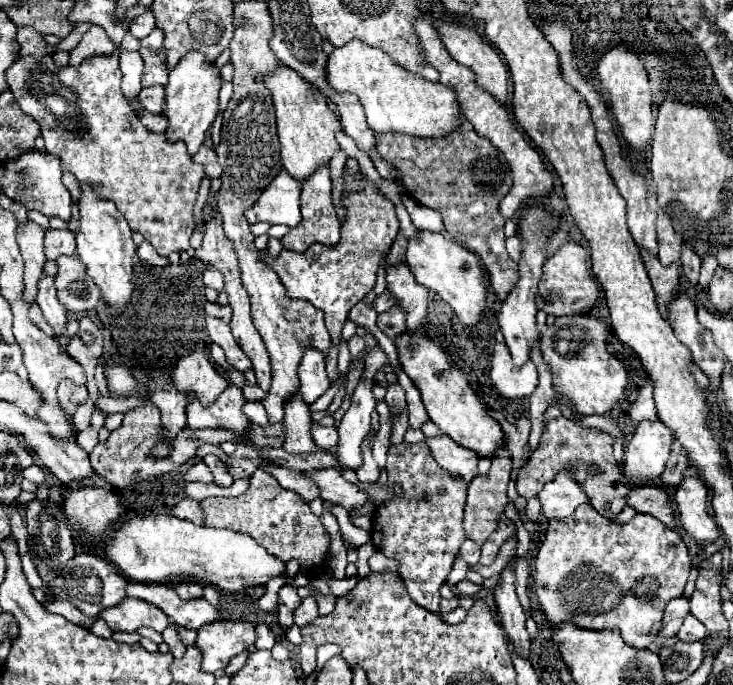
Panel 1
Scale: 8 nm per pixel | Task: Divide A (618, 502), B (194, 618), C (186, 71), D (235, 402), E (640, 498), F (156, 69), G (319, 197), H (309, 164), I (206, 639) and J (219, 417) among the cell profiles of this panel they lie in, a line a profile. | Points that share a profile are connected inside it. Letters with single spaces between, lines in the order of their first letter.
A
B
C
D J
E
F
G
H
I

